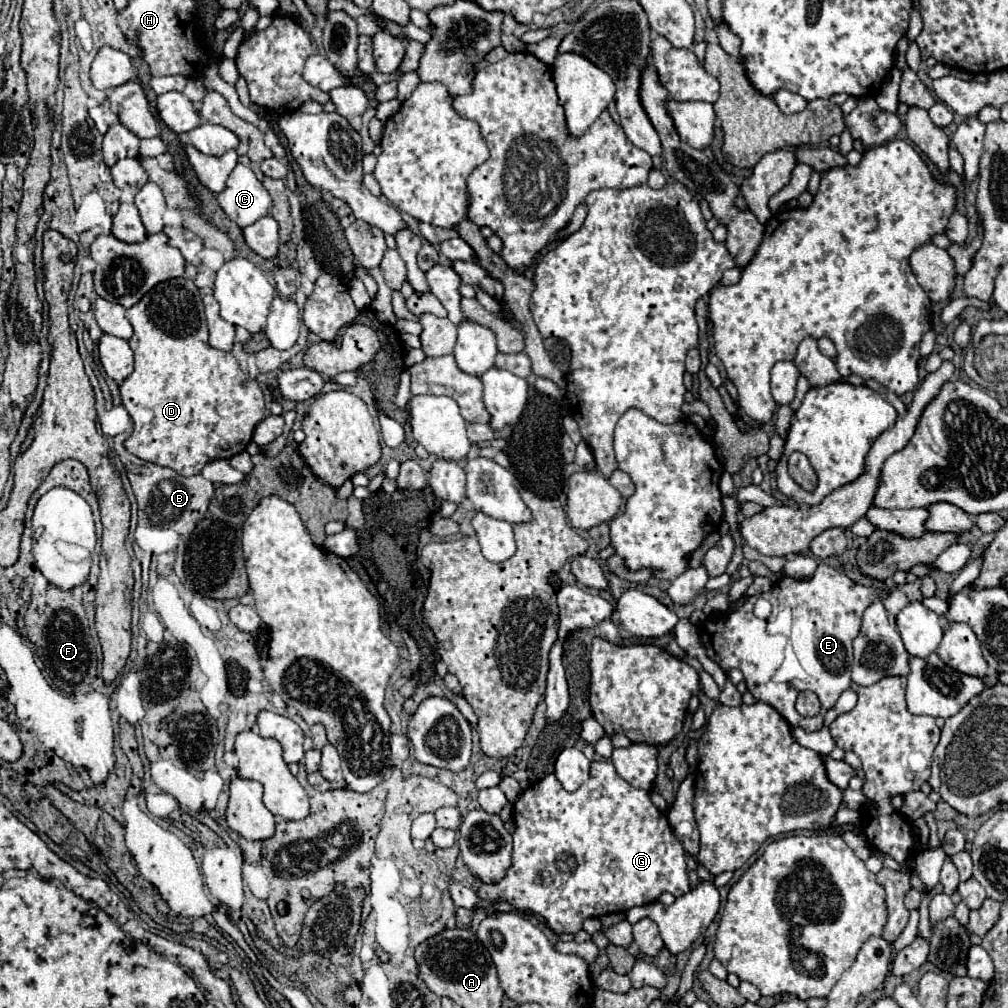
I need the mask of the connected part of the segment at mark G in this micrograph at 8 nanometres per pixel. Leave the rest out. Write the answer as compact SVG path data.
M593 761L591 777L573 793L567 793L553 773L547 775L519 795L513 811L513 867L501 883L481 885L479 907L483 909L489 909L493 899L507 899L523 913L543 915L553 933L577 933L587 917L651 903L663 891L675 897L689 891L685 849L673 835L667 817L651 803L647 791L621 779L611 761Z

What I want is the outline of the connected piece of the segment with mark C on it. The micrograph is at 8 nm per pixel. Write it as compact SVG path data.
M237 163L227 179L227 187L217 195L219 207L239 227L253 225L257 219L269 215L271 197L255 177L251 167Z

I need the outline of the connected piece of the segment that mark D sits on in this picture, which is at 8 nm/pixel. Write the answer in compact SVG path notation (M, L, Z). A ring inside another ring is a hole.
M185 277L155 285L137 305L127 309L133 325L129 345L135 353L135 371L119 385L121 403L133 419L133 433L125 439L125 449L143 461L175 469L183 477L193 477L213 459L231 459L251 443L255 425L263 419L265 399L259 383L239 369L229 351L217 351L207 341L207 321L203 301L193 281Z

